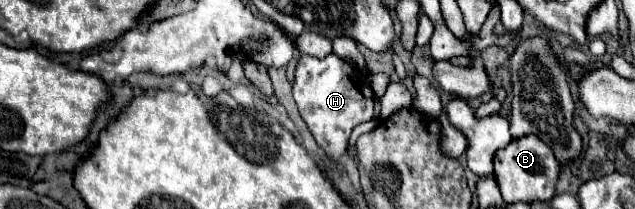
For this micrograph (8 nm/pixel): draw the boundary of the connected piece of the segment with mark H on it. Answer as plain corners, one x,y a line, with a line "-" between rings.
330,53
326,59
316,59
310,55
300,55
296,73
294,73
294,101
302,119
306,121
310,133
314,135
316,143
326,151
328,159
338,161
348,147
348,137
352,129
364,121
372,119
374,111
374,91
370,89
370,81
364,75
362,91
354,81
356,69
340,59
338,55

